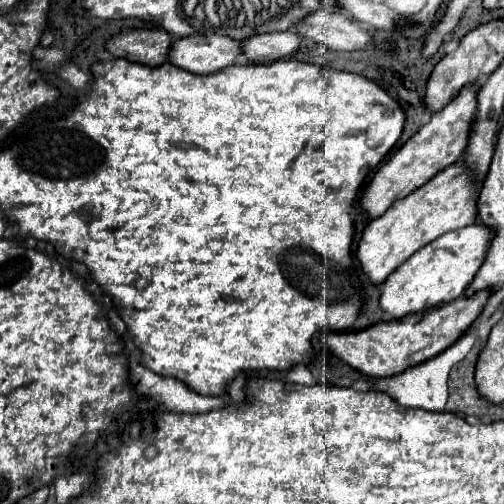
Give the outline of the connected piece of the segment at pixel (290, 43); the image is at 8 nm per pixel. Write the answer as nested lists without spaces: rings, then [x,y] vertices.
[[[274,32],[274,34],[258,34],[242,40],[242,50],[246,58],[254,64],[270,64],[274,60],[290,58],[300,50],[300,36],[296,32]]]

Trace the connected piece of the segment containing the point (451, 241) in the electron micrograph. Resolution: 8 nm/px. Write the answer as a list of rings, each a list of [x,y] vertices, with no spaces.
[[[476,222],[436,238],[436,242],[424,246],[420,254],[412,254],[412,258],[408,258],[408,262],[404,262],[400,270],[396,270],[396,274],[390,274],[386,278],[380,298],[382,310],[392,318],[402,318],[410,312],[420,312],[424,308],[440,306],[444,302],[460,298],[484,264],[488,246],[492,244],[492,232],[494,230],[490,230],[482,222]]]

